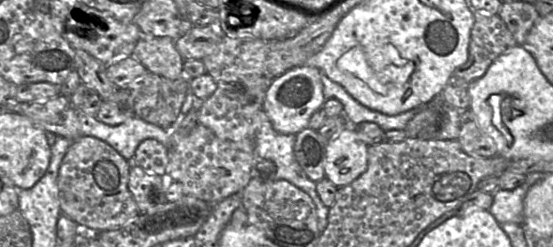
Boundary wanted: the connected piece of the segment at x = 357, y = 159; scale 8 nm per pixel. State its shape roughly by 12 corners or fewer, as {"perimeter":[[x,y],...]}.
{"perimeter":[[348,124],[326,144],[325,178],[338,188],[367,168],[368,147]]}

